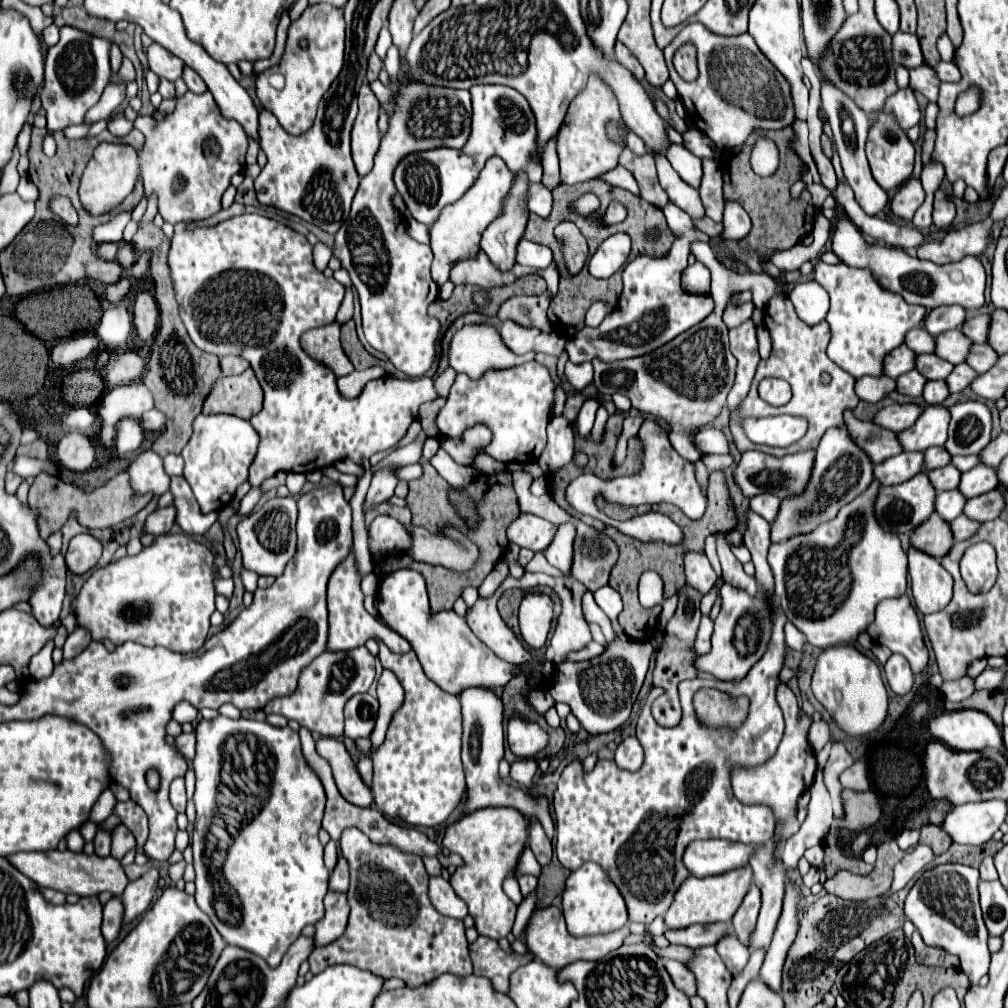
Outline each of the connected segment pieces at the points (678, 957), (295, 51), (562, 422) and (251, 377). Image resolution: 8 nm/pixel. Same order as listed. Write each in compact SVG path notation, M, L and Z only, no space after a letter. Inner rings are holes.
M670 945L670 947L664 949L664 951L656 947L656 951L660 953L662 959L674 959L674 961L680 961L680 963L688 963L688 961L692 961L692 957L694 957L694 949L684 947L684 945Z
M328 3L308 5L304 13L296 21L292 21L288 29L288 41L286 41L286 49L280 63L262 71L256 77L256 95L260 103L264 105L264 109L276 115L278 123L290 135L300 135L312 125L322 95L338 77L344 65L344 33L346 33L344 9L338 9ZM302 39L308 41L308 47L300 45ZM270 73L284 75L286 85L282 89L274 89L272 85L268 85Z
M556 405L556 417L548 425L548 445L538 457L540 469L544 473L554 473L568 465L574 455L574 431L566 415L562 415L564 405Z
M252 369L236 377L220 377L212 395L204 401L202 413L230 413L240 419L252 419L262 409L264 391Z

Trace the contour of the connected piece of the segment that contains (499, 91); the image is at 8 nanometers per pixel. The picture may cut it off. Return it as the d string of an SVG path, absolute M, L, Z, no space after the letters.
M474 85L470 93L474 103L474 119L468 145L460 151L438 147L410 153L398 163L394 171L394 185L412 217L420 223L434 225L442 209L456 203L476 181L486 159L492 155L502 157L514 172L525 171L531 182L541 182L542 165L536 152L536 117L522 93L506 85Z

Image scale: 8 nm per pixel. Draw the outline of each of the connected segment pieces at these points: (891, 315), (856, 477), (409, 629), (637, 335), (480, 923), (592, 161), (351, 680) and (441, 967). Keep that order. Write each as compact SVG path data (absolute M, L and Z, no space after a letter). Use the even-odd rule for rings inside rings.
M818 261L814 273L816 281L830 295L830 311L826 321L832 329L832 337L828 345L828 357L854 379L864 375L882 377L884 357L904 343L910 329L922 325L926 309L922 305L910 305L904 301L904 297L900 297L900 293L884 289L870 269L826 265Z
M840 425L828 429L816 449L812 485L808 485L808 493L800 497L800 501L782 501L778 519L772 525L772 543L784 541L784 537L792 537L796 533L808 533L816 529L816 525L836 517L836 513L848 501L852 501L872 483L872 479L874 479L874 465L870 457L852 439L848 427Z
M398 569L388 573L380 583L380 603L378 611L382 619L400 633L412 645L418 655L426 677L430 677L442 691L460 695L468 687L482 689L500 689L510 677L514 677L520 669L496 657L492 649L488 649L468 627L464 617L458 617L454 611L440 611L436 615L430 613L428 593L424 577L412 569Z
M668 203L664 207L664 215L668 221L668 227L674 233L674 242L672 249L662 257L662 259L652 259L652 257L638 257L634 259L628 267L622 272L623 291L619 297L618 304L621 304L621 309L617 308L600 323L600 327L592 329L592 327L584 327L580 333L576 333L576 337L572 337L566 343L566 351L572 363L584 363L584 361L592 361L594 357L600 357L602 361L618 361L618 359L632 359L632 357L642 357L646 353L652 353L654 349L666 345L668 341L672 341L674 337L678 337L680 333L688 331L690 327L698 325L702 319L706 319L712 309L714 309L714 301L710 295L694 295L694 293L686 293L680 285L680 275L686 269L686 261L690 255L690 245L694 241L706 241L706 233L702 233L692 219L688 217L688 213L684 213L680 207Z
M488 807L488 809L478 809L476 813L464 815L460 821L452 823L442 839L442 845L448 847L452 853L458 853L464 861L462 867L458 867L456 875L452 875L450 885L454 887L454 891L458 893L458 897L468 905L470 915L476 921L476 929L480 935L492 937L492 939L500 939L506 937L512 931L514 925L514 917L516 917L516 905L504 895L502 883L506 877L510 875L518 875L518 861L522 851L526 849L526 841L528 841L528 829L530 829L530 819L524 817L518 809L510 809L510 807Z
M590 77L586 89L578 93L576 99L570 103L564 125L558 131L558 157L562 183L574 185L588 179L596 179L618 165L618 155L622 153L624 147L608 141L604 125L610 119L620 121L616 97L612 97L612 91L598 77Z
M366 647L350 651L326 651L316 657L308 667L300 671L298 687L286 697L274 697L262 709L268 713L280 713L288 719L296 719L302 727L320 733L322 737L344 735L344 705L356 693L366 693L376 677L376 657Z
M350 827L340 837L340 851L342 857L350 865L350 889L348 889L348 905L350 905L350 919L344 935L336 939L332 945L314 949L308 957L310 971L314 975L322 973L326 967L348 963L360 969L368 969L374 975L392 979L404 979L408 987L416 987L428 981L434 981L442 973L454 975L470 975L472 963L468 957L468 941L464 937L464 923L440 915L430 897L428 897L428 879L430 875L424 869L424 863L418 855L404 853L394 845L376 845L372 843L362 831Z

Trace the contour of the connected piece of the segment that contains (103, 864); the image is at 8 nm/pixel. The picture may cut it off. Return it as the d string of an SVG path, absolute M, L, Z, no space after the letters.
M48 851L48 853L16 853L16 857L8 857L16 869L20 869L26 877L30 877L40 887L50 887L62 893L76 893L80 897L96 897L102 891L112 893L114 897L120 897L124 887L128 885L128 875L124 873L118 859L112 855L100 857L100 855L86 855L86 853L74 853L74 851Z

